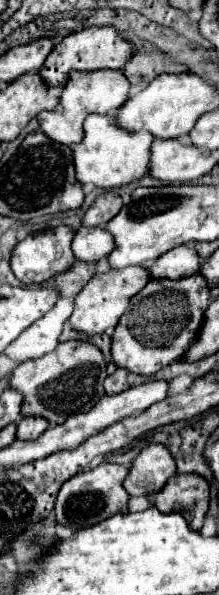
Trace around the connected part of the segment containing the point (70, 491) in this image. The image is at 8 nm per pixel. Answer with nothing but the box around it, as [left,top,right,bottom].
[53,462,129,530]

